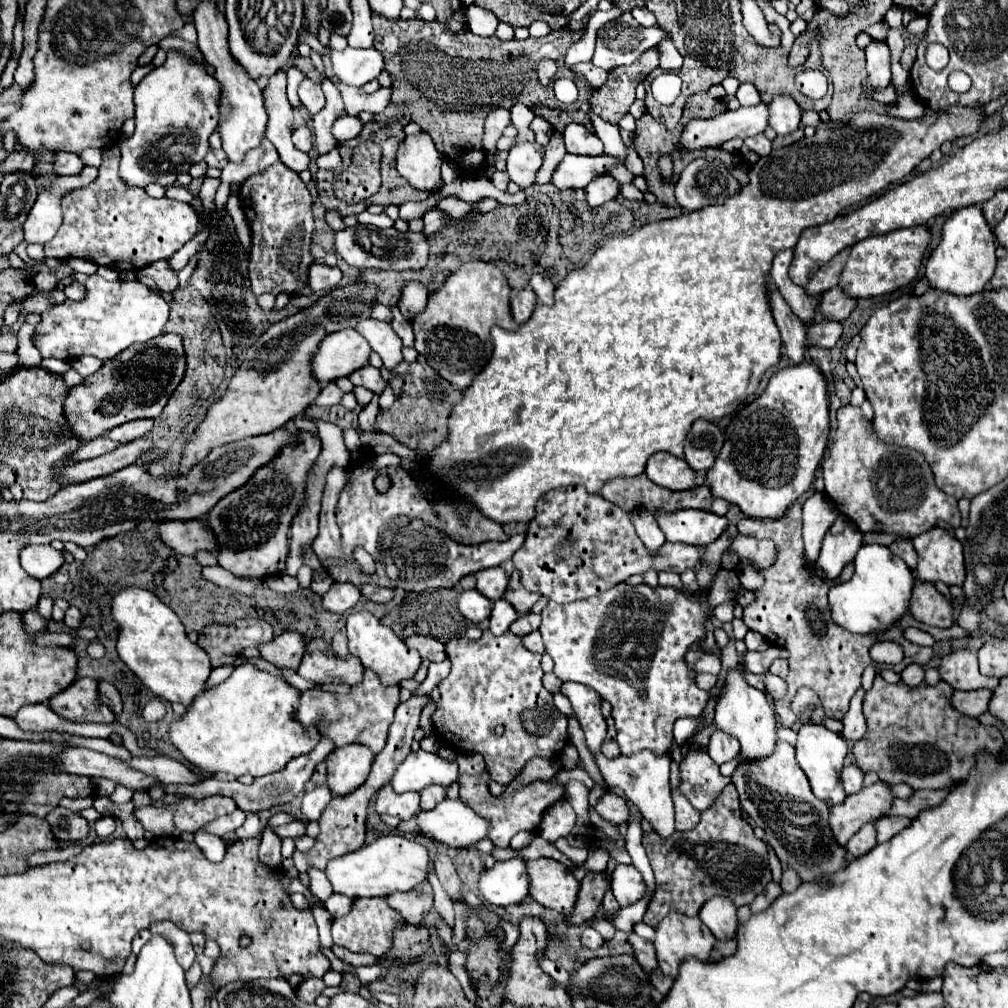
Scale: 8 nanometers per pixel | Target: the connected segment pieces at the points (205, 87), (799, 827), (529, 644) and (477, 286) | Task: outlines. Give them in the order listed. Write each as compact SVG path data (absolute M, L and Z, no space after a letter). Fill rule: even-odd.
M169 49L165 63L145 75L135 89L135 133L119 145L121 179L137 187L147 187L149 183L169 187L179 173L203 161L205 153L211 149L209 135L217 129L219 93L221 87L203 61L195 61L183 51Z
M779 739L769 757L737 761L739 765L731 779L737 787L741 807L755 819L755 825L765 829L765 841L775 849L783 865L795 869L801 881L815 881L821 875L845 867L847 849L833 843L833 835L829 835L827 825L829 807L811 793L809 781L795 761L793 745ZM817 815L821 815L821 831L817 831Z
M533 631L533 633L525 635L525 637L521 637L521 641L523 641L523 645L525 645L529 651L533 651L533 653L543 653L543 643L541 643L541 633L539 633L539 631Z
M483 261L463 263L457 271L447 275L437 291L429 293L425 311L413 317L413 347L425 357L429 367L433 367L453 387L463 391L491 357L493 345L489 329L493 325L507 331L515 331L519 327L509 311L509 293L507 279L497 265Z

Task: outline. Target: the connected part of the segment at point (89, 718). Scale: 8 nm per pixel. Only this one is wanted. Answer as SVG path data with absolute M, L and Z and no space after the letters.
M83 677L51 699L53 711L75 723L115 723L113 711L99 701L97 681Z

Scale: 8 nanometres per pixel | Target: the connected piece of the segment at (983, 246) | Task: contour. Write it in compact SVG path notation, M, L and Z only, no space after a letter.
M979 205L961 207L945 221L939 245L933 249L925 269L933 289L947 289L955 295L973 295L985 289L995 271L995 235Z

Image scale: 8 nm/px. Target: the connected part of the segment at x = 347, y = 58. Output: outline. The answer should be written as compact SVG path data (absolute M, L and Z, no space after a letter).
M305 25L301 29L301 37L319 55L329 55L333 73L339 79L339 83L343 83L343 85L363 87L367 81L377 79L379 73L383 71L383 57L381 57L381 53L375 47L371 47L371 49L353 49L353 47L347 47L345 51L335 51L331 47L323 47L317 39L313 39L305 31Z

